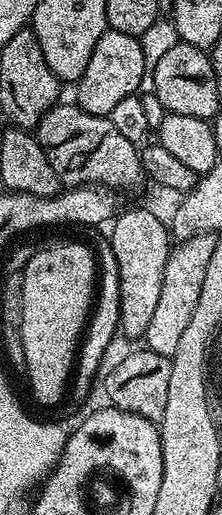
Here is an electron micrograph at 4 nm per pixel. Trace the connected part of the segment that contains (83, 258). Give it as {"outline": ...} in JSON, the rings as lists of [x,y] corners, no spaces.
{"outline":[[[56,244],[53,248],[36,250],[25,265],[20,295],[20,341],[24,351],[23,371],[28,372],[32,396],[40,404],[56,404],[69,391],[70,377],[78,359],[78,345],[94,304],[94,285],[98,265],[91,247],[84,244]]]}

